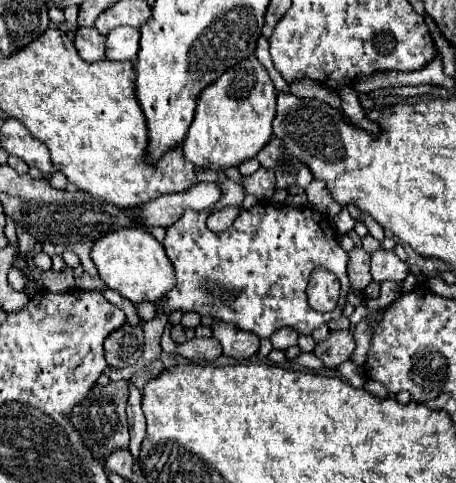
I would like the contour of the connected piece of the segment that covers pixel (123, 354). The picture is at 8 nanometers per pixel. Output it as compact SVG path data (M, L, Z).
M128 322L122 324L104 340L106 362L112 368L124 368L136 364L136 360L142 356L142 348L144 348L142 326L130 326Z

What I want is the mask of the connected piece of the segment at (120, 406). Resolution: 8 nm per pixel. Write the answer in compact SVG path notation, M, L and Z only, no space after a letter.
M120 380L120 382L108 382L106 386L94 386L90 394L72 408L72 414L70 414L72 426L80 432L82 442L92 452L92 458L102 464L112 452L126 450L130 444L126 402L128 402L128 382Z

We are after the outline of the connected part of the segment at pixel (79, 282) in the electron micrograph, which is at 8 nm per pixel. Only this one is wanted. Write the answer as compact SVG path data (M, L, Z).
M84 272L79 278L75 280L76 281L75 286L79 290L86 291L96 290L98 292L102 292L106 288L106 285L100 278L97 277L99 276L97 275L95 277L90 277L90 275Z

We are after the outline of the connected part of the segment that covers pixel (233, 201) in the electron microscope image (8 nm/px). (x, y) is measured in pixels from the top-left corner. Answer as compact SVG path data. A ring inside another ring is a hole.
M224 178L218 182L222 192L224 192L224 198L214 206L214 210L222 210L229 206L238 207L242 204L243 199L245 198L244 190L241 185Z

